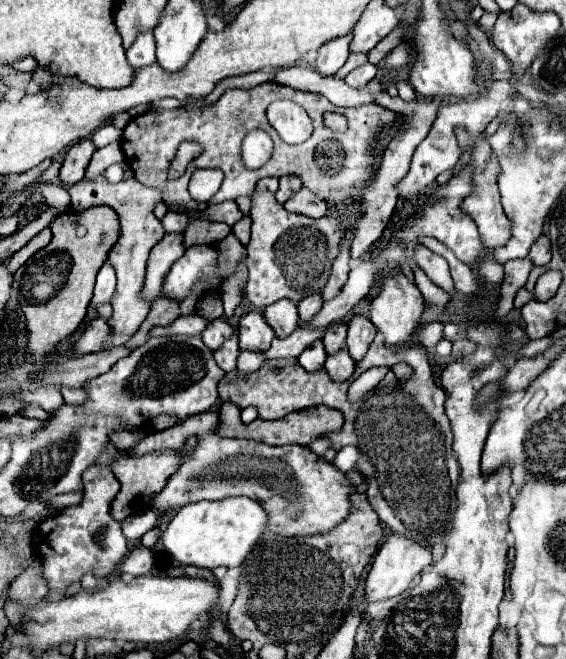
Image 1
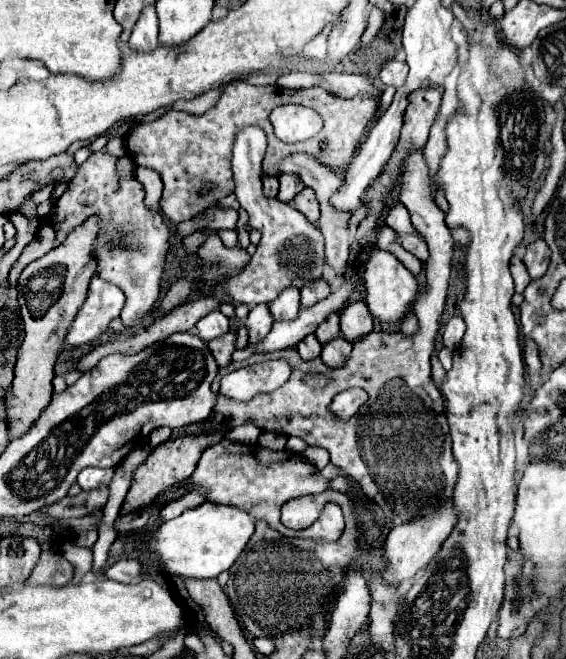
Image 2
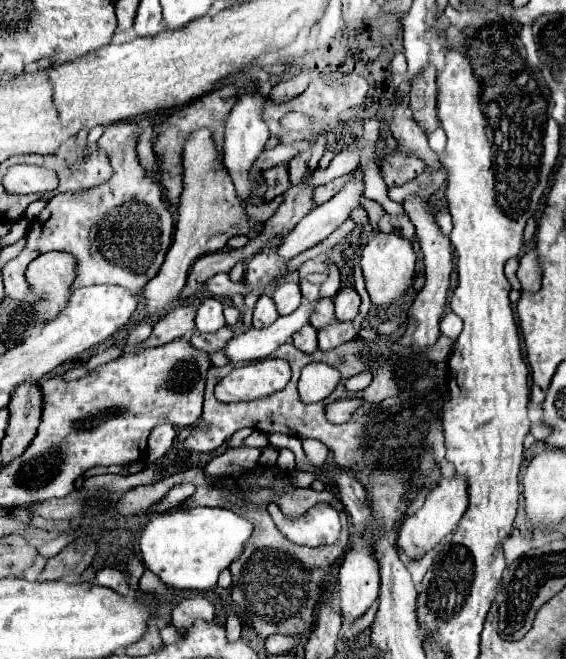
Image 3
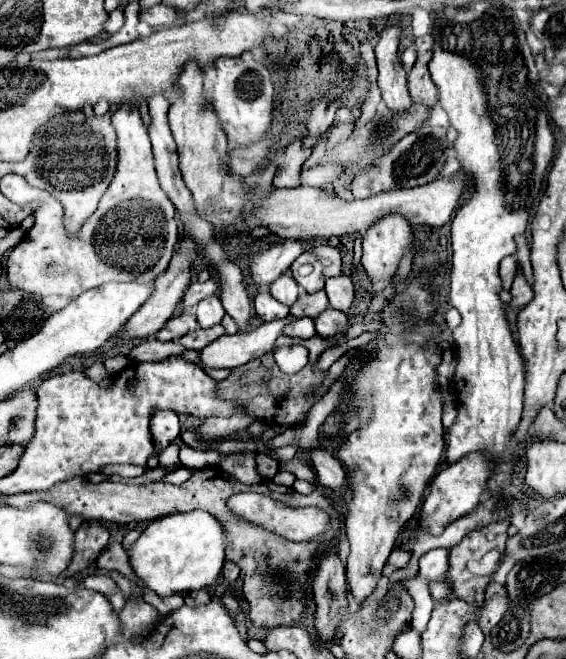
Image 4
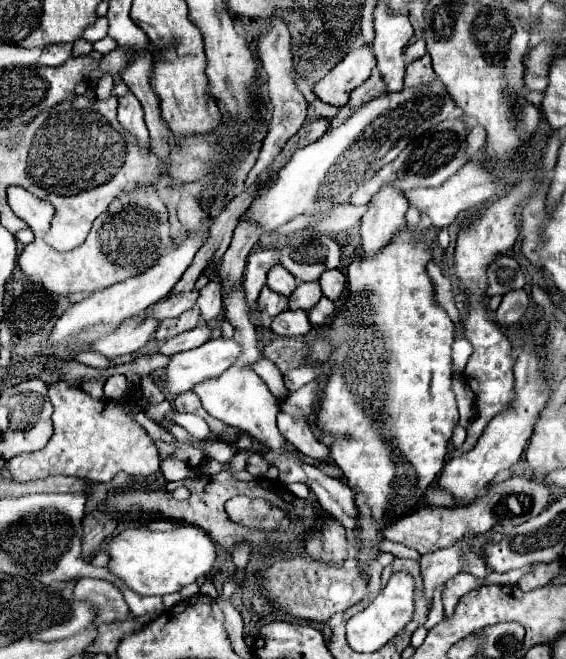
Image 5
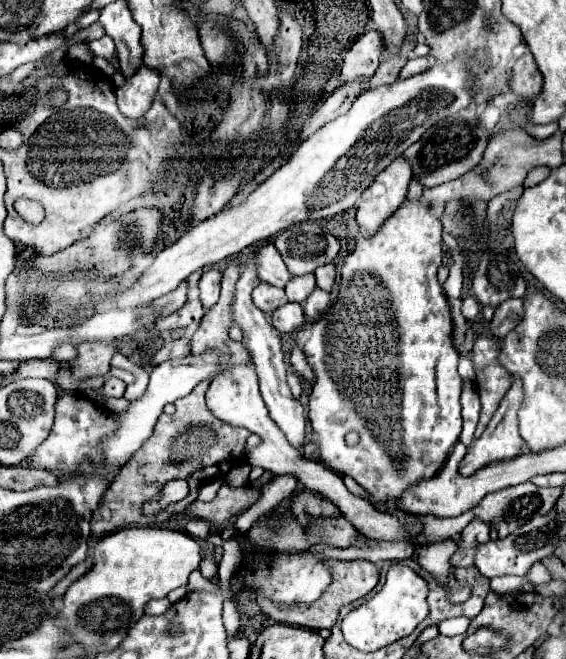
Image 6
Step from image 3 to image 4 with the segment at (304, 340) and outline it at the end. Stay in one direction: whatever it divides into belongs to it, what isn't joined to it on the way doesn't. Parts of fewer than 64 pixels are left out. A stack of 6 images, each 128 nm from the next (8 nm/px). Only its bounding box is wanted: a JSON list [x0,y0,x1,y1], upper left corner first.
[284,318,314,338]

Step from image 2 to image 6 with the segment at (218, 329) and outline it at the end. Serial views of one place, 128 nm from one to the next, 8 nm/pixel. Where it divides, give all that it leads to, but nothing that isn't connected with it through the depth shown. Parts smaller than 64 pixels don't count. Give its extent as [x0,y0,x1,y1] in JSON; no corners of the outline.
[200,270,222,308]

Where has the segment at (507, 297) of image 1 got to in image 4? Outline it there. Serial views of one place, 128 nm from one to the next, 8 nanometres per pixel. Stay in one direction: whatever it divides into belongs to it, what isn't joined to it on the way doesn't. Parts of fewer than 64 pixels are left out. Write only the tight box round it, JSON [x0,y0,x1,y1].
[500,256,518,290]

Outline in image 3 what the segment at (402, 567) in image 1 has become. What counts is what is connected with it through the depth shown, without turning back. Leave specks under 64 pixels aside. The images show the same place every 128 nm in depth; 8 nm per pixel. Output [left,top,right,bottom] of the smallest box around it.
[398,476,468,558]

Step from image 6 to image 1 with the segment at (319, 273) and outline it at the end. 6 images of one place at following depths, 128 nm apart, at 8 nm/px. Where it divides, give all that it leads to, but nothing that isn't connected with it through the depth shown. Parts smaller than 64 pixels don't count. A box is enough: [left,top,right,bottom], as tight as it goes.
[346,316,376,360]

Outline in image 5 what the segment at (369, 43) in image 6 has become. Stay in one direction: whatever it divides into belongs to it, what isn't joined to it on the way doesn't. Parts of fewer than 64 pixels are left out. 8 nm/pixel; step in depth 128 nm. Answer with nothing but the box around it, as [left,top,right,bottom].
[314,46,376,106]

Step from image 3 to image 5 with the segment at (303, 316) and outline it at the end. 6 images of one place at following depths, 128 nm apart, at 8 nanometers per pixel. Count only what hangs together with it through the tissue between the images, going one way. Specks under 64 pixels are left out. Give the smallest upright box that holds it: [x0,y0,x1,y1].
[160,338,240,396]

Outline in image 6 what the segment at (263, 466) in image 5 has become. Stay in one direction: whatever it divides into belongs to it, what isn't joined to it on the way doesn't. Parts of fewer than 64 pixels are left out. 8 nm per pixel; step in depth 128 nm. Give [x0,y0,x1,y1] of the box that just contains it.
[224,464,250,486]

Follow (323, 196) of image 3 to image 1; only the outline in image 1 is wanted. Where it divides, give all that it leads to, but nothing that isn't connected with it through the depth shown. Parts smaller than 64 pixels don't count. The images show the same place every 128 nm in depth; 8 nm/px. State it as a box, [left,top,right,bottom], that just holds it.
[284,188,328,218]

